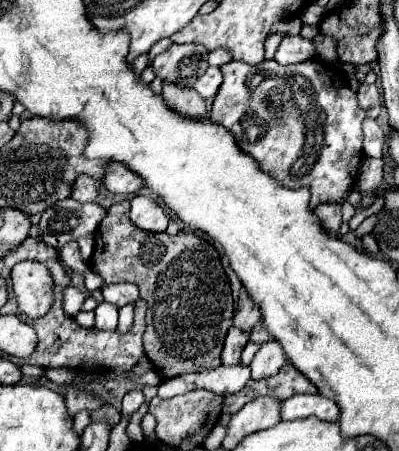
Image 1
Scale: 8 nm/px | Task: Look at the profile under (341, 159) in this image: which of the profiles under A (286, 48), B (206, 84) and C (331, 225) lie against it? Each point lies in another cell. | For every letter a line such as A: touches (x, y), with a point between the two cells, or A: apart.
A: touches (292, 63)
B: touches (221, 82)
C: touches (327, 202)

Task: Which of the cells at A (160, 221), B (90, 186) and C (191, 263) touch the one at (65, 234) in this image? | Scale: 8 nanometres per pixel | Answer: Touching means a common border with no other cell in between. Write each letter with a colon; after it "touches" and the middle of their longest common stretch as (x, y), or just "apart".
A: apart
B: touches (82, 202)
C: touches (101, 221)

